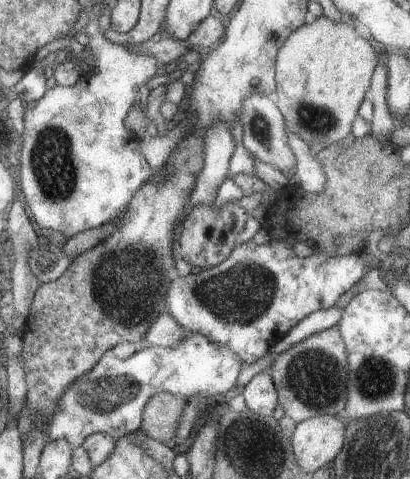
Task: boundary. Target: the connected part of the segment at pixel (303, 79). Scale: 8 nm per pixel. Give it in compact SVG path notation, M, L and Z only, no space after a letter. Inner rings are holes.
M318 16L311 23L304 23L292 32L278 50L274 64L275 93L273 99L282 114L285 127L295 133L313 149L343 142L351 132L351 125L357 116L362 100L369 94L370 78L378 60L378 48L368 37L362 37L355 28L341 20L329 20Z

